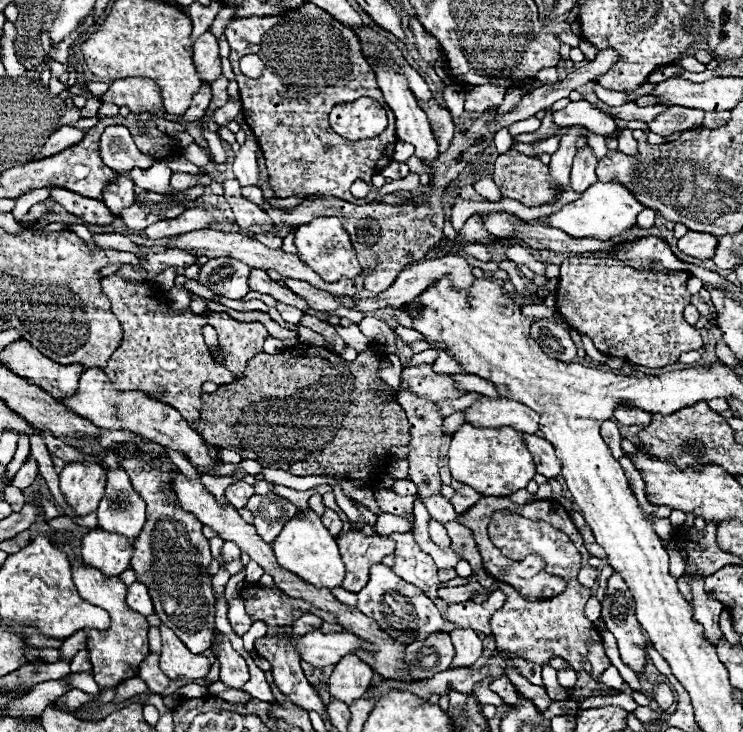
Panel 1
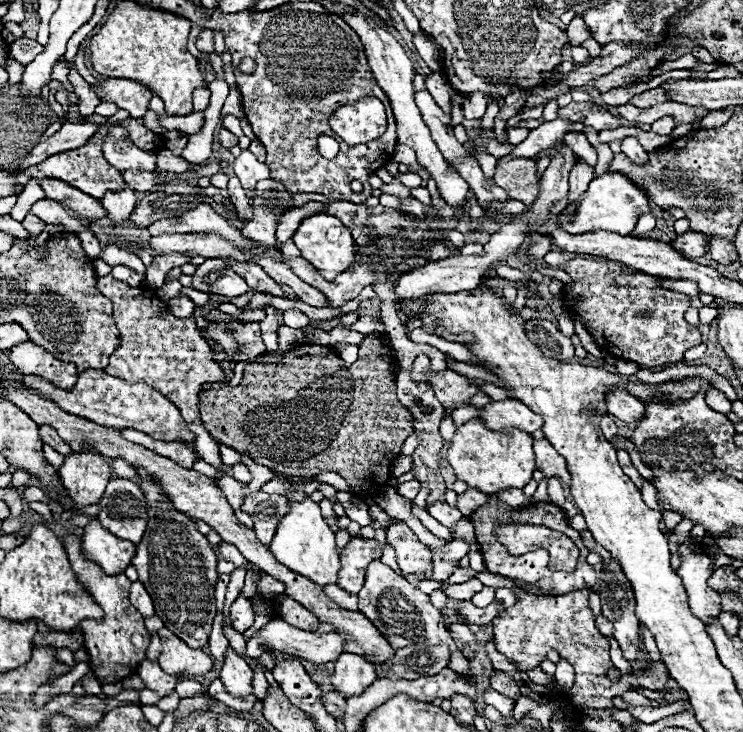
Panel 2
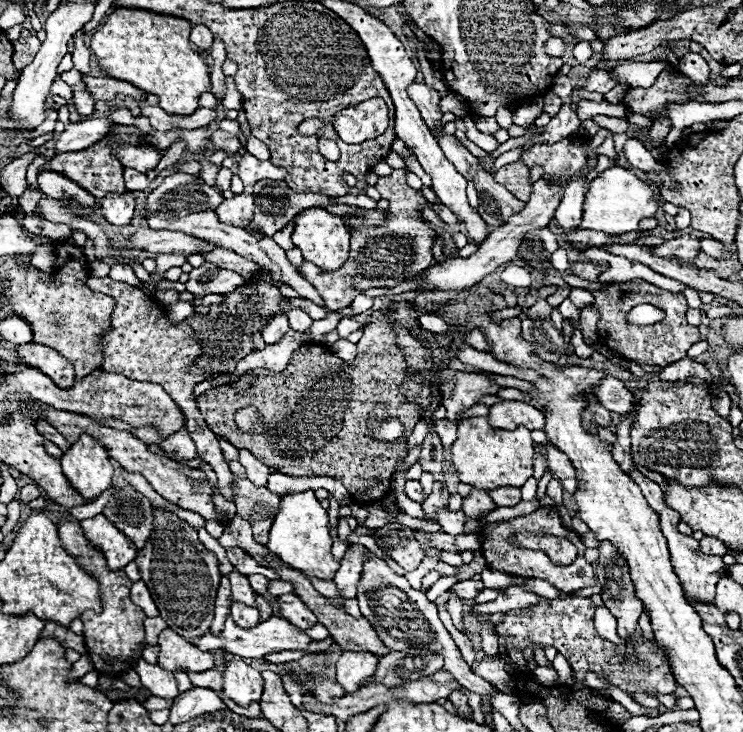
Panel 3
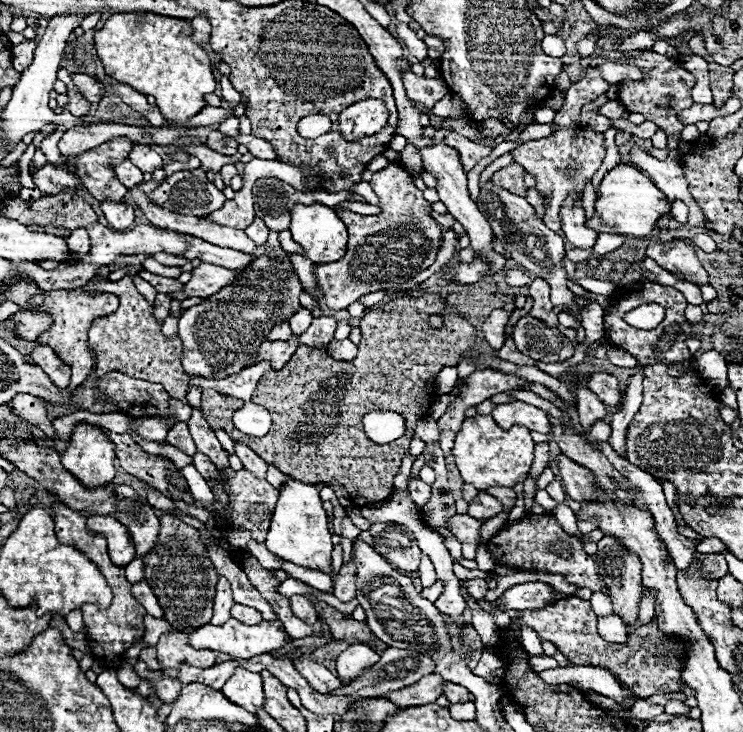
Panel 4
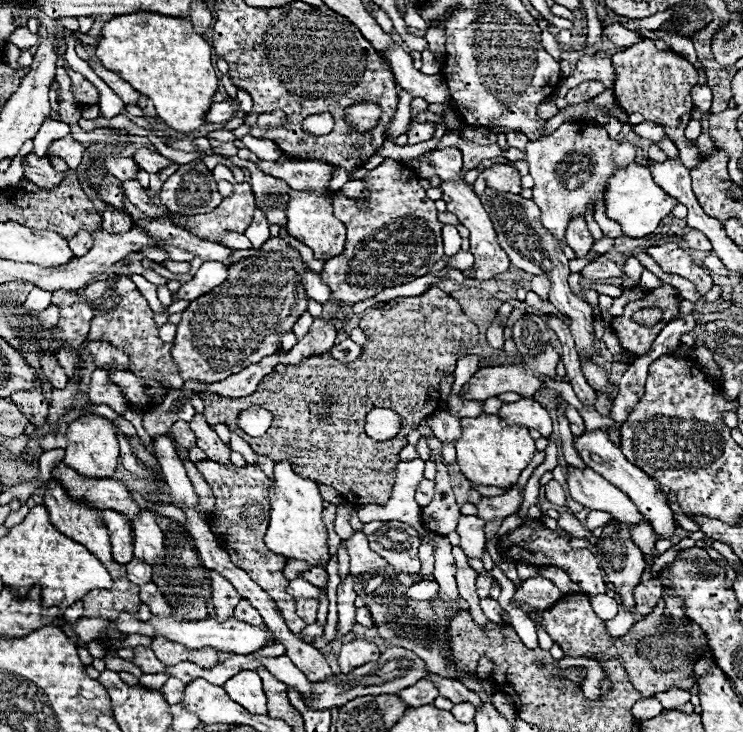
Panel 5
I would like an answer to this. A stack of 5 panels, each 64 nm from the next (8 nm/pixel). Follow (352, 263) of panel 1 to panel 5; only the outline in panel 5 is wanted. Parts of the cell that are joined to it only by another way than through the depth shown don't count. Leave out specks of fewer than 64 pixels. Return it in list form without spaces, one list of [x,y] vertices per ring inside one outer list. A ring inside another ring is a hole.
[[[290,190],[290,200],[286,206],[286,230],[290,236],[302,240],[308,244],[316,258],[334,258],[338,252],[344,250],[346,240],[346,228],[344,224],[334,216],[332,200],[326,196],[328,192],[316,192],[316,190]]]

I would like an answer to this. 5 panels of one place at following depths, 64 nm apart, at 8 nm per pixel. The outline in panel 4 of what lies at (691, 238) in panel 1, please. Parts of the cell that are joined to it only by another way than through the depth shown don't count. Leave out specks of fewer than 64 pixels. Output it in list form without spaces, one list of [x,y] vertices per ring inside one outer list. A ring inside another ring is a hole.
[[[684,240],[652,244],[650,258],[654,258],[664,270],[680,274],[698,286],[710,284],[710,276],[704,270],[704,266],[698,262],[698,258],[694,254],[694,246],[690,246]]]

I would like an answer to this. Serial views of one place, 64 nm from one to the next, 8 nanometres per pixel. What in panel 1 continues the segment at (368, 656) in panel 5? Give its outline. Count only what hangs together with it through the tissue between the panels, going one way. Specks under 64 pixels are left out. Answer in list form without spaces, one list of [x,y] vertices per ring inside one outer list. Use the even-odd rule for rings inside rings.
[[[348,654],[336,664],[328,680],[330,694],[340,702],[352,704],[368,690],[372,678],[374,678],[374,670],[368,664],[364,664],[358,656]]]

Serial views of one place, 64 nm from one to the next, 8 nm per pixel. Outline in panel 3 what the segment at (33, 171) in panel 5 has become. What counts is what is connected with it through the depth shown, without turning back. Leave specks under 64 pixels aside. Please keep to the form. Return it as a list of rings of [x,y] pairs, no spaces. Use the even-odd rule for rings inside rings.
[[[42,170],[38,174],[38,186],[48,198],[68,198],[86,208],[96,202],[94,196],[86,194],[86,190],[82,190],[76,182],[70,182],[70,178],[66,178],[64,174],[54,174],[52,170]]]

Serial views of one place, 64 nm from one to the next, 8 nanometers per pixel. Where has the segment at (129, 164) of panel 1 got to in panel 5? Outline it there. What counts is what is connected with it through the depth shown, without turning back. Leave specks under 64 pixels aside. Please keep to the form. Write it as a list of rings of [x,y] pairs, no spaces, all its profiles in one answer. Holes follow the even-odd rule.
[[[148,148],[136,150],[136,152],[134,152],[134,160],[138,162],[140,170],[146,170],[146,172],[150,172],[150,174],[158,174],[158,172],[162,172],[164,168],[168,168],[170,164],[174,164],[170,158],[158,154],[158,152],[152,152],[152,150],[148,150]]]

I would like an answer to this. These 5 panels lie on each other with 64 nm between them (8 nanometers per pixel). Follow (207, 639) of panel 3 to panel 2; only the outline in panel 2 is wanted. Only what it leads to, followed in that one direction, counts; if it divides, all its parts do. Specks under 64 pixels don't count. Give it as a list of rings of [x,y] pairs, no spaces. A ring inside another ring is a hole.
[[[241,567],[237,568],[230,574],[230,582],[227,586],[227,592],[224,603],[224,616],[226,622],[228,622],[228,626],[232,628],[231,621],[229,619],[230,607],[238,595],[241,593],[242,587],[244,585],[244,580],[246,576],[246,570]],[[272,618],[264,628],[260,628],[252,638],[246,640],[246,656],[256,660],[264,652],[276,650],[276,652],[284,652],[284,654],[294,654],[294,656],[304,658],[308,662],[332,662],[332,660],[336,660],[344,652],[342,644],[344,644],[344,638],[340,634],[336,634],[336,632],[328,632],[324,636],[316,636],[312,632],[298,630],[298,628],[290,626],[282,618]]]

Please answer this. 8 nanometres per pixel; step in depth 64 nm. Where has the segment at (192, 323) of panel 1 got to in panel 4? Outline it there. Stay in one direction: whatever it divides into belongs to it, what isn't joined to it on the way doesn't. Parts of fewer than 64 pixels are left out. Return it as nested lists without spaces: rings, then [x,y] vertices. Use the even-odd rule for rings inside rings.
[[[124,276],[118,282],[110,282],[110,280],[94,282],[92,288],[96,292],[114,294],[120,298],[120,308],[114,314],[96,320],[88,330],[88,338],[90,338],[88,346],[96,352],[96,358],[98,358],[95,368],[98,378],[102,378],[102,374],[108,374],[110,370],[122,370],[134,378],[142,378],[148,382],[160,382],[172,398],[186,402],[188,382],[192,376],[184,374],[184,370],[180,368],[182,344],[178,336],[164,338],[160,334],[162,324],[154,320],[154,308],[134,288],[132,278]],[[192,410],[192,418],[188,420],[190,434],[196,440],[196,448],[210,458],[212,464],[218,466],[218,470],[224,470],[228,466],[228,452],[220,446],[214,430],[208,426],[200,410]]]

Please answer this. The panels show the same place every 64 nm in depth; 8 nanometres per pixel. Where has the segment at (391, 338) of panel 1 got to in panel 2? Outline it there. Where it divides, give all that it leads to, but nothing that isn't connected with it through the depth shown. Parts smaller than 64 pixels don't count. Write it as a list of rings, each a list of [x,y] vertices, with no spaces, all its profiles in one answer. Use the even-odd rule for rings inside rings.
[[[364,316],[364,318],[360,318],[360,320],[356,320],[354,324],[350,324],[350,326],[346,326],[346,324],[342,324],[342,328],[348,328],[348,330],[358,330],[360,334],[370,334],[370,332],[386,332],[386,328],[384,328],[384,324],[380,322],[380,320],[376,320],[376,318],[370,318],[370,316]]]

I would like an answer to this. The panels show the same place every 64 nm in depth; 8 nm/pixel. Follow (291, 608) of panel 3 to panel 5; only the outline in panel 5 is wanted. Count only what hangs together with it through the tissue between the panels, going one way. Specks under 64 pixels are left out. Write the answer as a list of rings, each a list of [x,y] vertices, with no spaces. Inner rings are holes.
[[[310,598],[310,600],[296,600],[296,612],[300,614],[300,618],[306,624],[316,622],[316,612],[318,612],[318,600]]]

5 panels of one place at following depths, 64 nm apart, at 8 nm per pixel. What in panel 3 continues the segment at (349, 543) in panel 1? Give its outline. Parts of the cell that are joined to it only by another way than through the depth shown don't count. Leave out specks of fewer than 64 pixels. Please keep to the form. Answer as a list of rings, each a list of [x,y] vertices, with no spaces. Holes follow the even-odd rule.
[[[350,544],[344,560],[340,562],[340,570],[334,576],[340,598],[356,598],[356,586],[362,572],[362,562],[366,558],[366,548],[362,544]]]

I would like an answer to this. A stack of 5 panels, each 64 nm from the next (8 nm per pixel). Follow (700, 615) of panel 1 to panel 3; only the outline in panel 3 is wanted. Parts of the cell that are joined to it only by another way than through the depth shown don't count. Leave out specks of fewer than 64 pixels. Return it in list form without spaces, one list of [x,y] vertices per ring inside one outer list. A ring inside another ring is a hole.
[[[632,468],[632,470],[628,472],[628,476],[630,476],[636,484],[640,484],[644,498],[648,500],[648,504],[652,506],[652,510],[654,510],[654,512],[658,514],[658,518],[660,518],[660,530],[662,530],[662,534],[664,534],[666,540],[668,540],[668,550],[670,550],[670,556],[672,556],[672,564],[674,564],[674,570],[676,570],[678,578],[682,580],[682,586],[684,586],[684,590],[686,590],[686,598],[688,598],[688,600],[690,600],[690,598],[692,598],[692,600],[698,598],[698,602],[714,602],[714,596],[716,596],[716,582],[718,582],[720,574],[726,570],[726,564],[724,564],[722,556],[702,554],[702,552],[698,550],[698,540],[694,540],[692,536],[684,536],[684,534],[680,534],[680,532],[676,530],[676,526],[678,526],[678,522],[680,522],[680,514],[664,504],[662,490],[660,490],[660,486],[658,486],[656,482],[652,482],[650,478],[646,478],[646,476],[644,476],[642,472],[638,472],[636,468]]]

